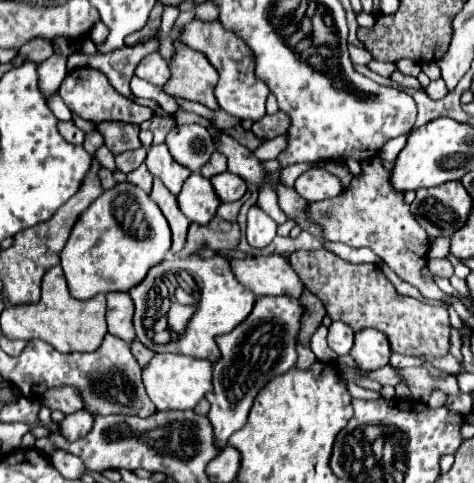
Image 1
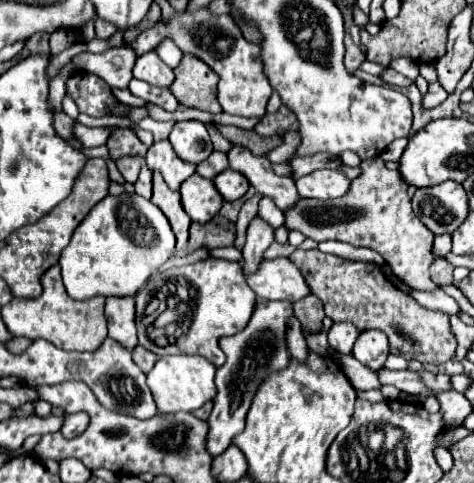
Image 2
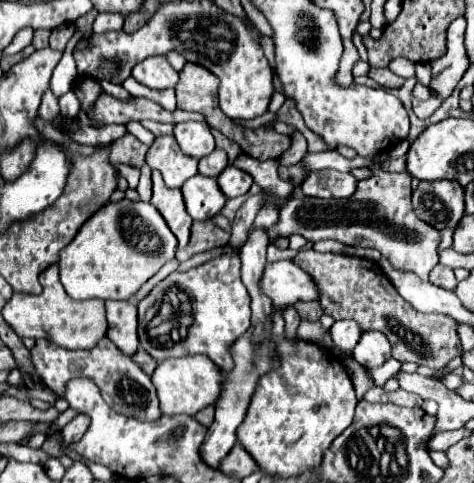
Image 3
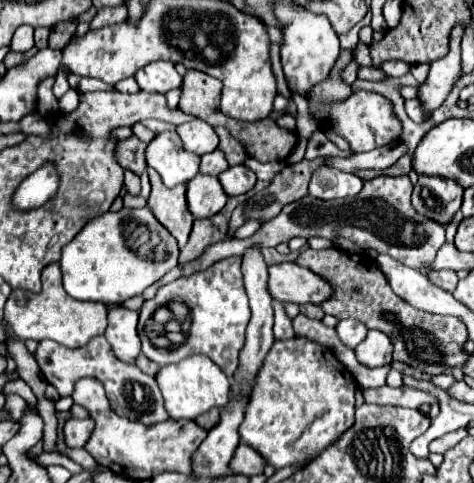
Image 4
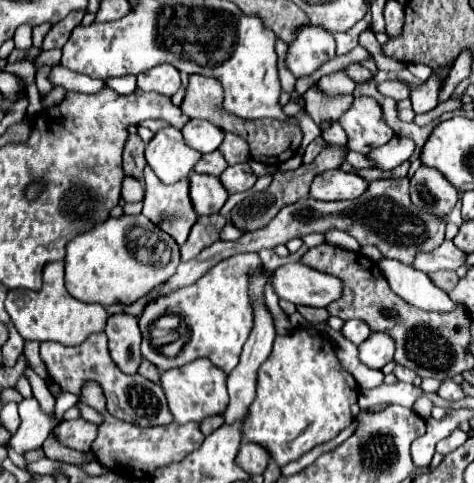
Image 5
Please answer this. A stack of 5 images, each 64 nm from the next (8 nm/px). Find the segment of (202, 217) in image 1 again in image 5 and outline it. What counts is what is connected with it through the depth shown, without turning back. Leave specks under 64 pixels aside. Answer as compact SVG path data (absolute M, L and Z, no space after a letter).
M204 174L190 176L190 196L198 216L210 216L220 212L220 208L228 200L228 192L224 190L220 178Z

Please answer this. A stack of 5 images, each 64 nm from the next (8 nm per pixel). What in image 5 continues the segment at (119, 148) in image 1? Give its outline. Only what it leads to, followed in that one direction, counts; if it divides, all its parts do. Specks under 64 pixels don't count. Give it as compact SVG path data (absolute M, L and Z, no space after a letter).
M138 134L128 136L126 146L124 146L124 174L132 176L136 180L142 180L142 170L146 166L144 160L144 142Z

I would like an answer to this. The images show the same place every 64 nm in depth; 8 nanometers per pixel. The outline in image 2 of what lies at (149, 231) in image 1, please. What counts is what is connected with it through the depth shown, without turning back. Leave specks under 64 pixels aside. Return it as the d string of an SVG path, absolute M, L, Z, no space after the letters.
M124 194L124 196L106 196L98 202L92 212L80 222L74 230L70 244L60 254L62 266L62 280L68 290L68 296L74 300L88 300L94 296L134 296L174 252L176 238L168 224L168 218L156 208L150 200L144 200L138 194Z

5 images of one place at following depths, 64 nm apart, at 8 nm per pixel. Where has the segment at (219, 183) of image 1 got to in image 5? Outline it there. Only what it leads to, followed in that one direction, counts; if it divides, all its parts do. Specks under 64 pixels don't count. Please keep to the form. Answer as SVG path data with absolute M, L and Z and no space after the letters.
M236 164L236 166L228 166L222 172L220 180L222 180L224 188L228 190L228 194L236 194L236 192L250 190L258 178L248 164Z

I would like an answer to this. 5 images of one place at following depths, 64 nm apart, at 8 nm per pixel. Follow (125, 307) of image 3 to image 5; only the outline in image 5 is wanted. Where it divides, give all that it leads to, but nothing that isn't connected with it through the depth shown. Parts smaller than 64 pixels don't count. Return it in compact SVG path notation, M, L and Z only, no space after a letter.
M114 314L108 318L104 332L108 336L110 356L116 366L128 376L136 374L142 362L138 320L130 314Z

